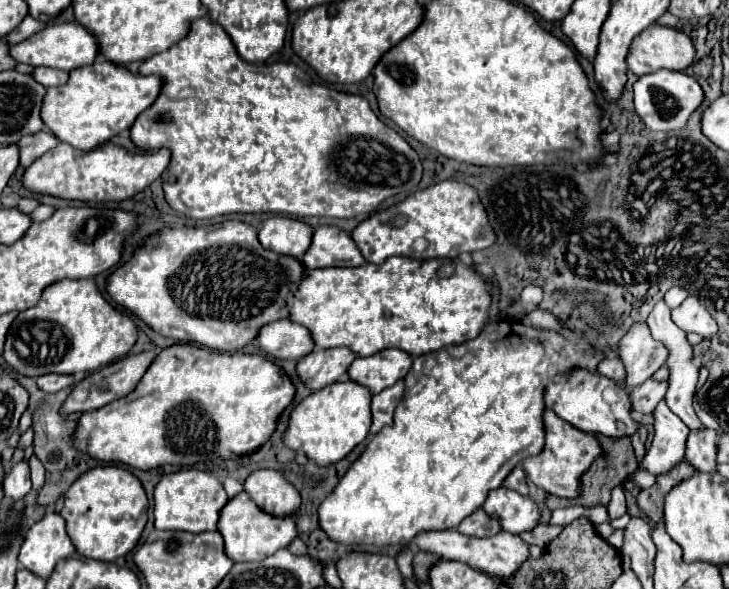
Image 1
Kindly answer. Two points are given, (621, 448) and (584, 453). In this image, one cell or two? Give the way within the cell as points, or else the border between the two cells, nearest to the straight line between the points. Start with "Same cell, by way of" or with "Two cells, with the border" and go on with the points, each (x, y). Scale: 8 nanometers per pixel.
Two cells, with the border (571, 500), (581, 496), (581, 477), (593, 466), (594, 460), (603, 455), (597, 436)

